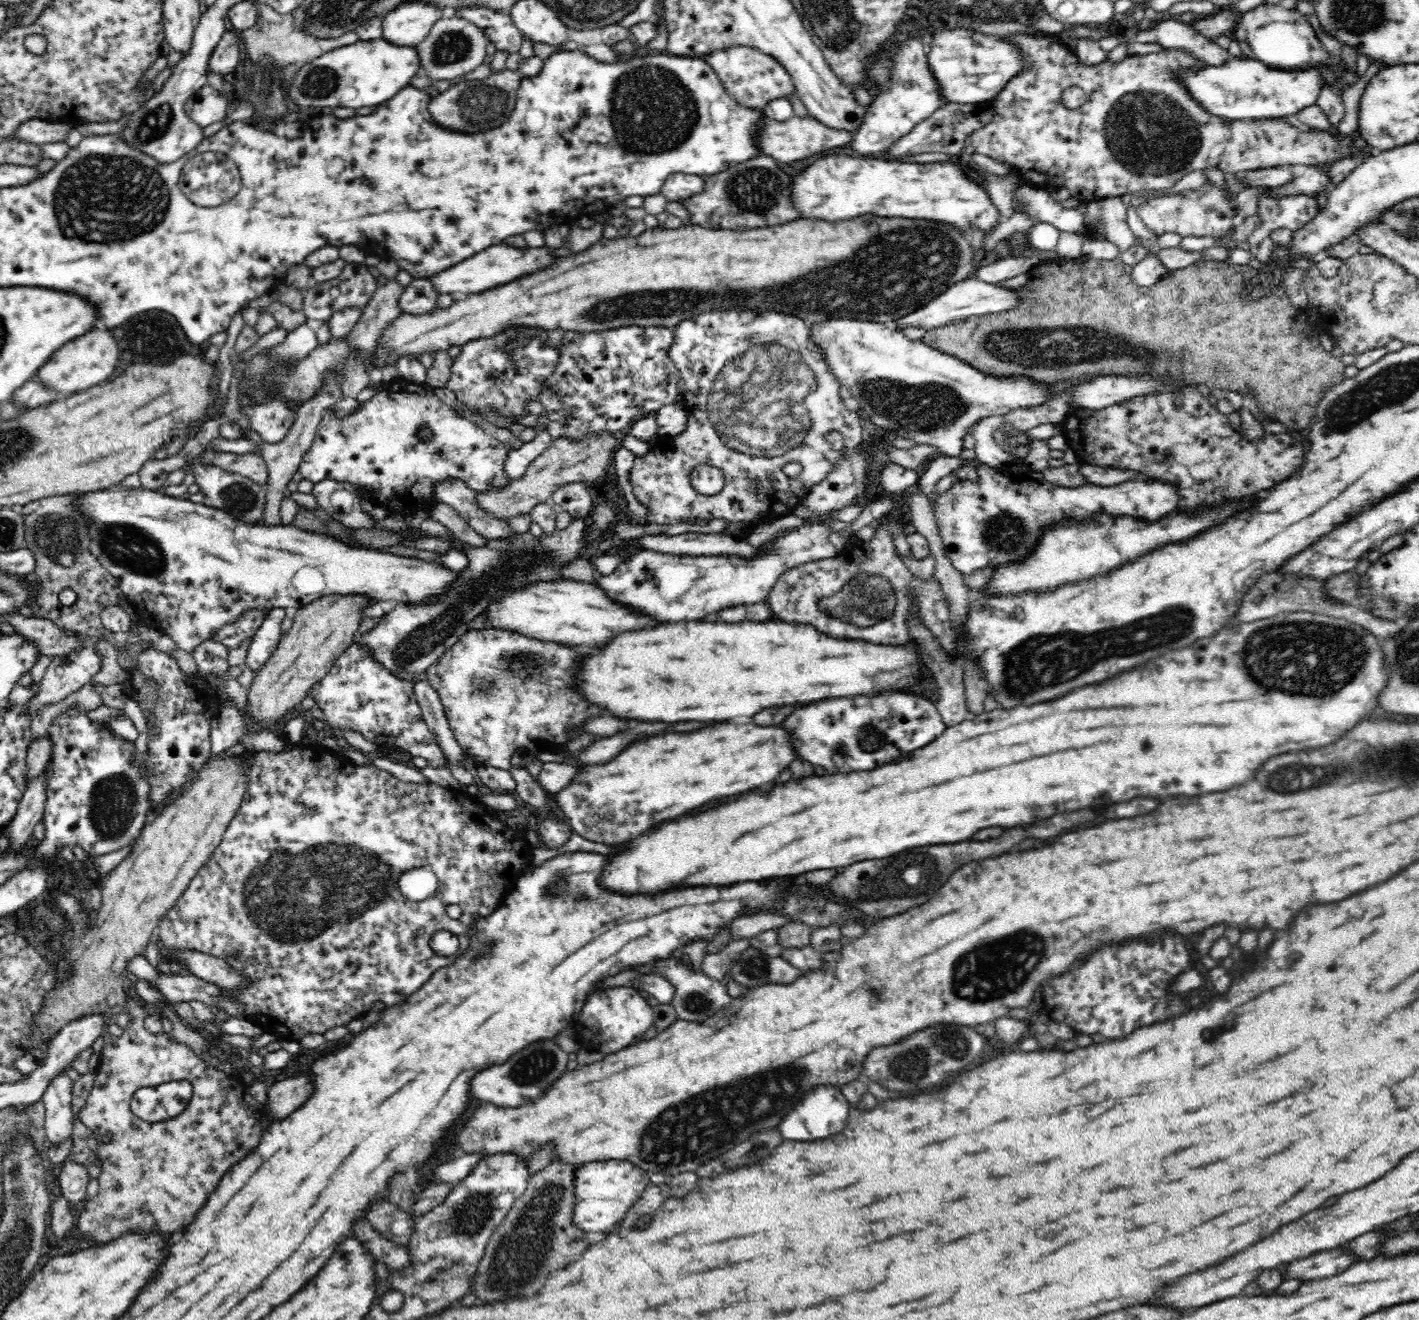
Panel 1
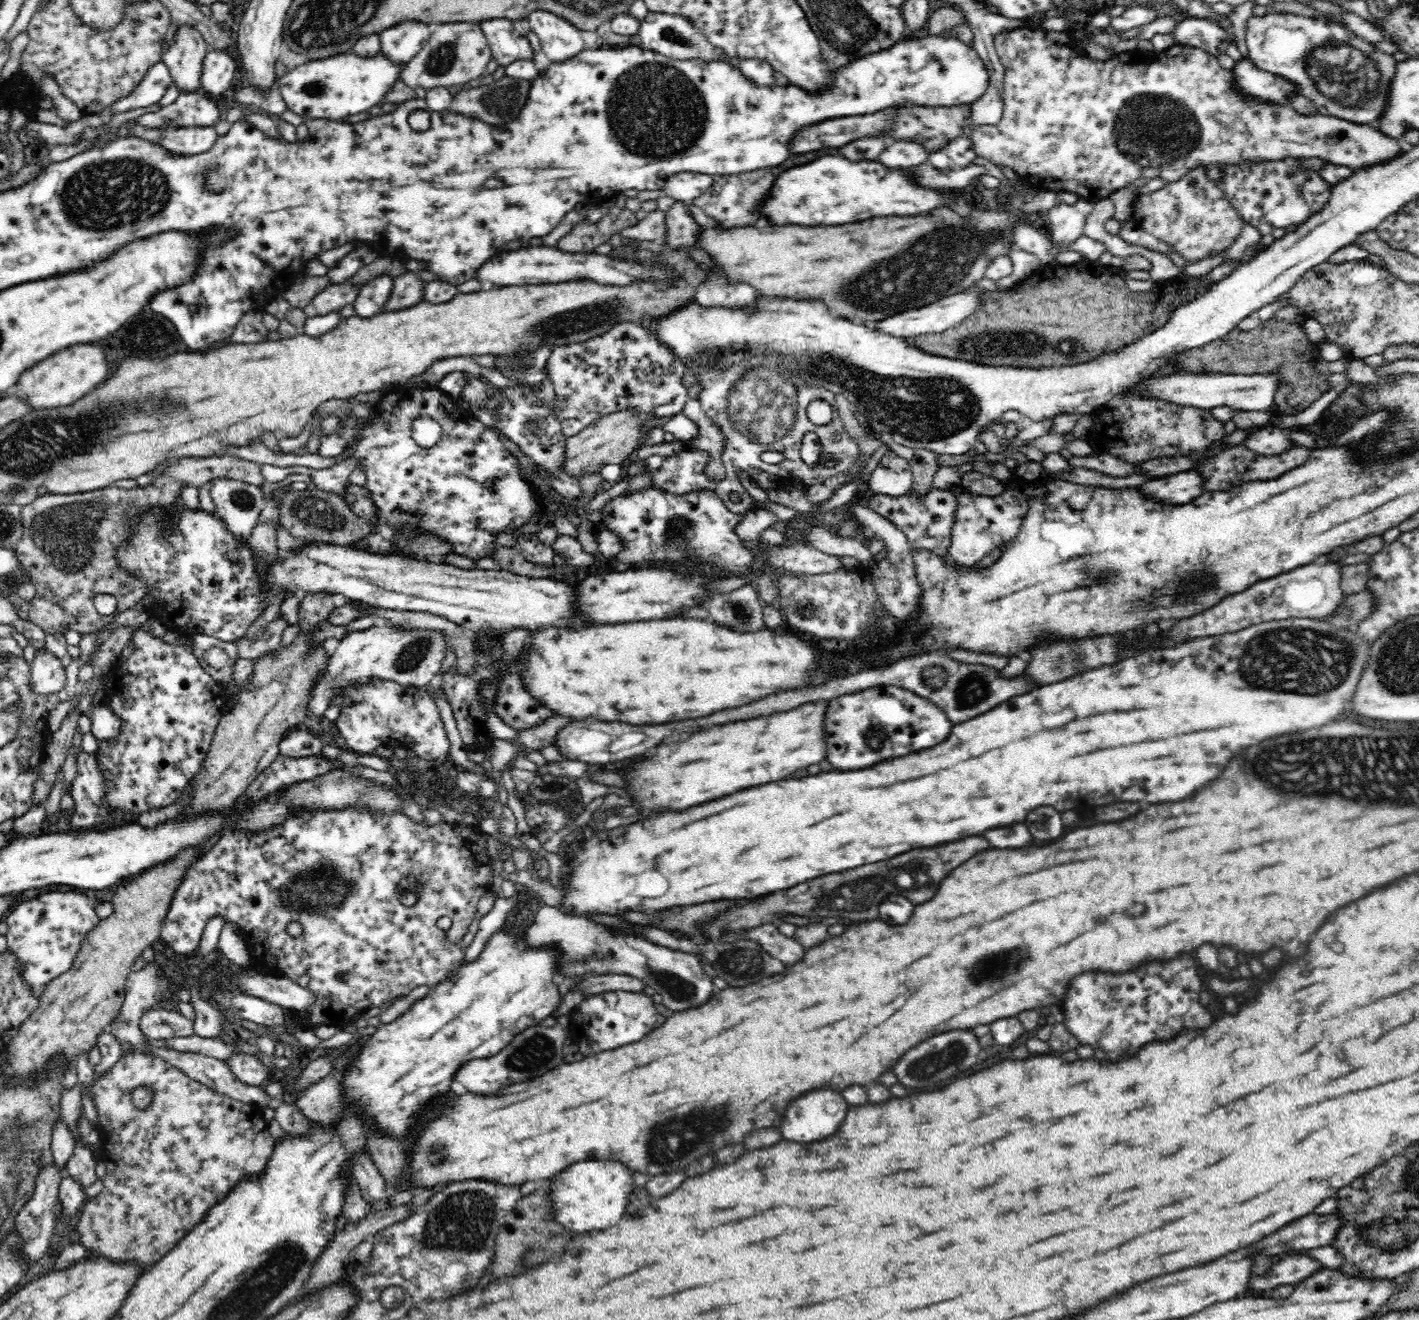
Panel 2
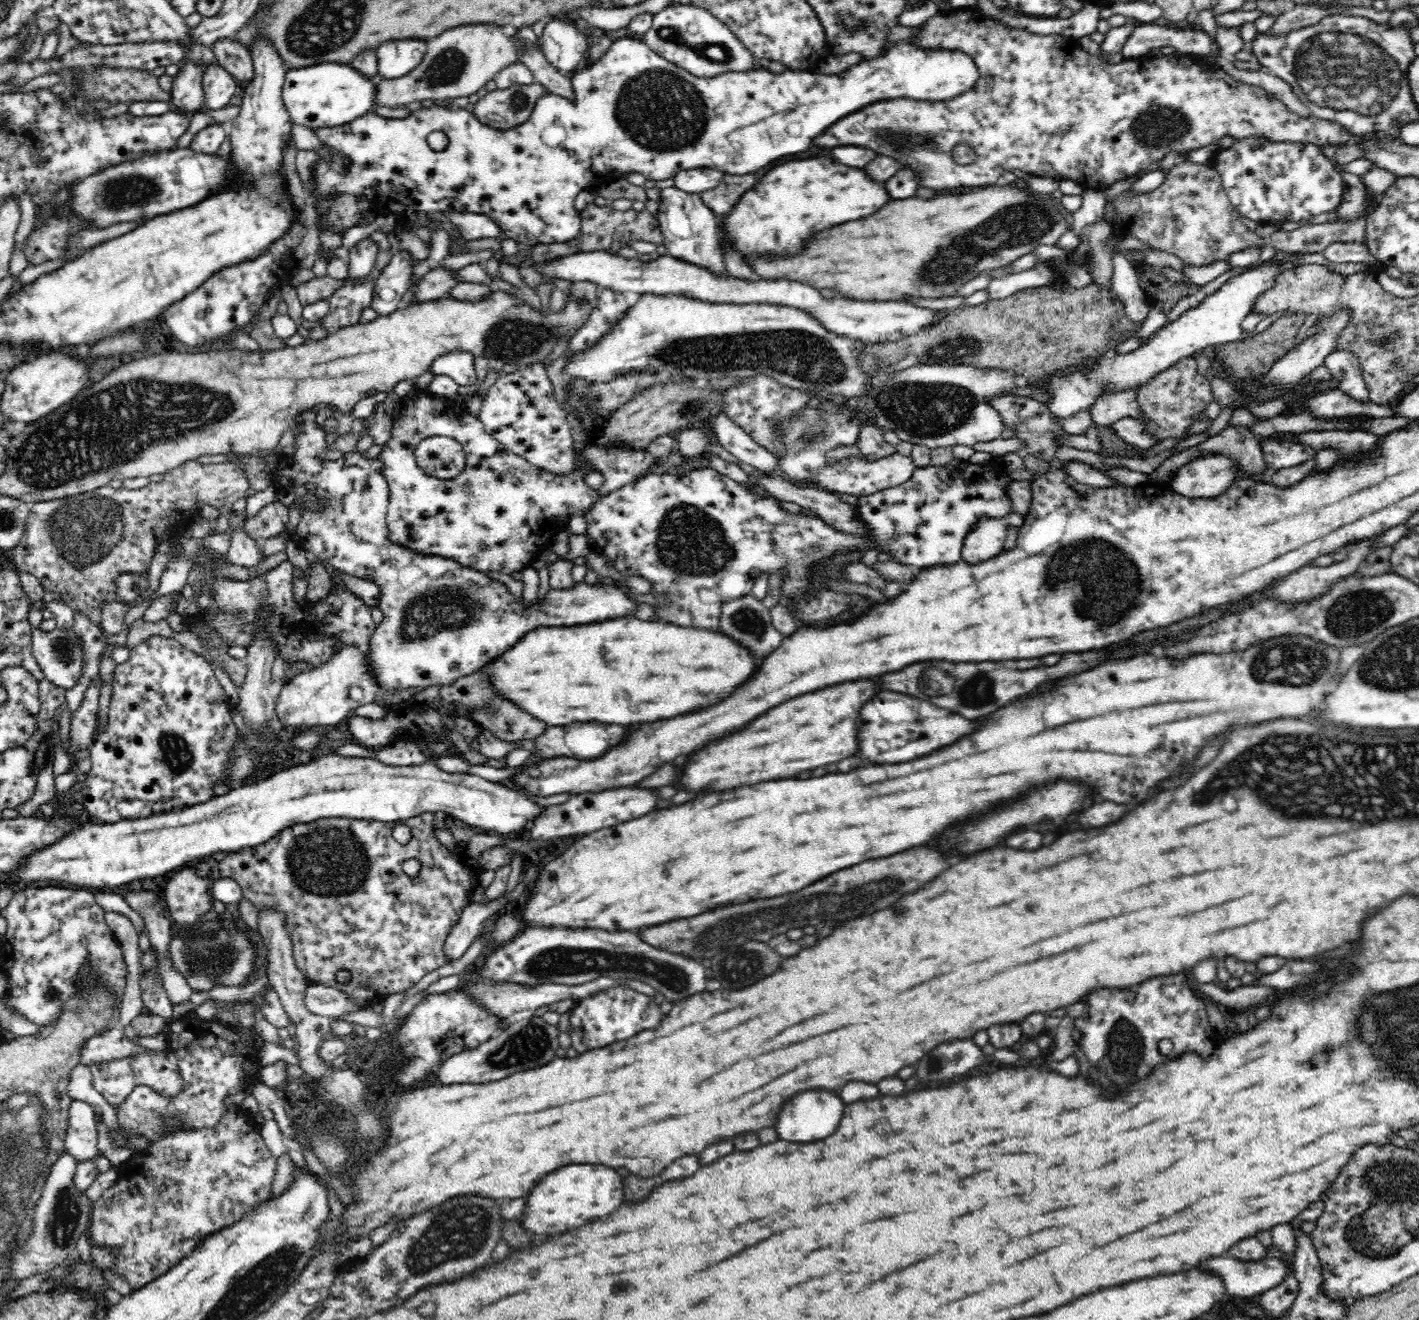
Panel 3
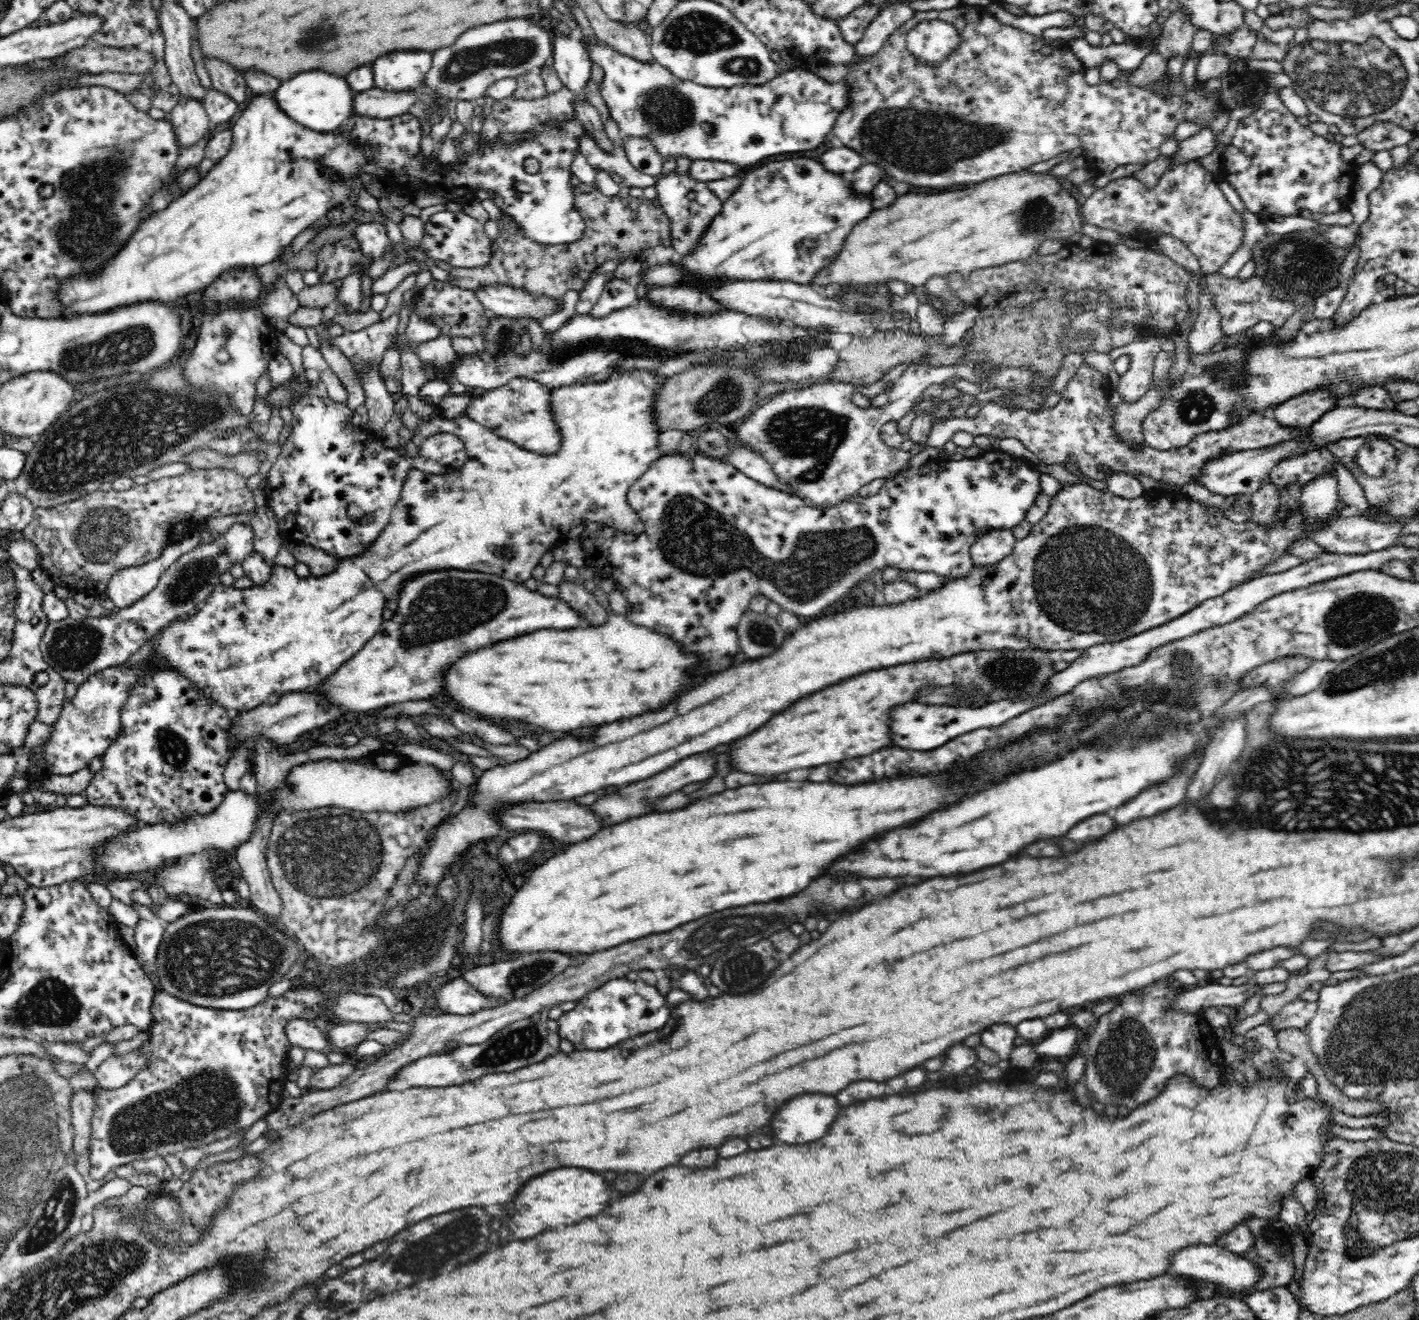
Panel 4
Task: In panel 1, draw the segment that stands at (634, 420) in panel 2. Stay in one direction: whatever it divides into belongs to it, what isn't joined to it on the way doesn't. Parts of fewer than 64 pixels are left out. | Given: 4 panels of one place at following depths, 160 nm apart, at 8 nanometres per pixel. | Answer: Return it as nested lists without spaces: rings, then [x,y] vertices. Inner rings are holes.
[[[602,433],[577,443],[566,438],[552,440],[550,446],[527,466],[519,480],[510,480],[508,485],[494,486],[486,492],[476,492],[476,503],[484,513],[496,519],[509,520],[518,514],[530,513],[536,504],[549,502],[552,493],[561,486],[592,482],[604,476],[608,464],[612,462],[612,454],[619,445],[619,435],[614,433]]]

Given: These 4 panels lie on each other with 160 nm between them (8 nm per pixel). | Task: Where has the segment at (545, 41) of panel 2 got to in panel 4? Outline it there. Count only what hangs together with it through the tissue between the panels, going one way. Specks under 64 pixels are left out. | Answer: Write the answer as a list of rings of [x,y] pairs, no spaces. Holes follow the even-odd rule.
[[[552,30],[551,65],[558,73],[563,86],[575,94],[581,92],[590,78],[592,62],[580,38]]]

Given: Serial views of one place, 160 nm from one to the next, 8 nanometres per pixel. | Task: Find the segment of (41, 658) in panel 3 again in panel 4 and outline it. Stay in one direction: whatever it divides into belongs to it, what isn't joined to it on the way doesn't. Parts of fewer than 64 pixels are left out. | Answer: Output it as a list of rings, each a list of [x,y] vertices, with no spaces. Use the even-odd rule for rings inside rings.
[[[234,524],[225,534],[219,534],[213,543],[200,543],[180,555],[162,573],[154,590],[133,602],[132,606],[103,618],[74,620],[69,616],[60,621],[49,621],[39,646],[43,659],[66,683],[77,684],[78,688],[99,670],[122,665],[143,641],[154,636],[154,632],[167,627],[177,616],[192,613],[198,604],[202,605],[214,586],[221,583],[220,574],[228,572],[232,564],[242,563],[244,556],[254,551],[252,540],[251,525]]]

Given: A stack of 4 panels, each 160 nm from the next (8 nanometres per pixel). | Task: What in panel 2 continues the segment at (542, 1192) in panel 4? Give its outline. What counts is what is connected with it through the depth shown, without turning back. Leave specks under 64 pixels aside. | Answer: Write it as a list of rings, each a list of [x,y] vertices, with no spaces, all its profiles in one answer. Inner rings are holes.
[[[576,1162],[554,1178],[552,1198],[556,1221],[574,1232],[606,1230],[622,1220],[632,1188],[632,1172],[620,1162]]]

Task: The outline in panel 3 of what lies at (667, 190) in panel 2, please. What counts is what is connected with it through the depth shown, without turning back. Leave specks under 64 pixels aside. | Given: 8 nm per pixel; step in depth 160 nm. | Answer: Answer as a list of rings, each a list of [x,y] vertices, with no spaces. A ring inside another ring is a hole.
[[[697,168],[681,170],[673,176],[672,186],[688,194],[700,194],[707,190],[716,188],[720,184],[724,173],[715,168]]]

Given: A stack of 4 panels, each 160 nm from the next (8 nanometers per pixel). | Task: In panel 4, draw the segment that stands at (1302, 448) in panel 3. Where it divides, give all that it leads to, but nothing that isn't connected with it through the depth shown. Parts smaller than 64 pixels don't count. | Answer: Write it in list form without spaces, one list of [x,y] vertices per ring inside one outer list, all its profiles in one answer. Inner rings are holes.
[[[1324,448],[1306,450],[1296,456],[1286,456],[1270,470],[1270,481],[1276,486],[1299,482],[1302,486],[1313,477],[1335,468],[1334,455]]]

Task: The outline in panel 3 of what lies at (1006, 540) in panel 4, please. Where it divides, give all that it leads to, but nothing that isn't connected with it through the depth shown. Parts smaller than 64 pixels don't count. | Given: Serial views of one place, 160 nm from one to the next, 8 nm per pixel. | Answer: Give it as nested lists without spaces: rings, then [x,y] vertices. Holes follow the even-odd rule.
[[[1015,509],[1006,512],[1002,518],[982,516],[978,518],[970,532],[964,536],[962,542],[962,560],[976,564],[990,560],[1003,552],[1004,540],[1008,536],[1010,526],[1018,526],[1024,521],[1024,514],[1018,514]]]

